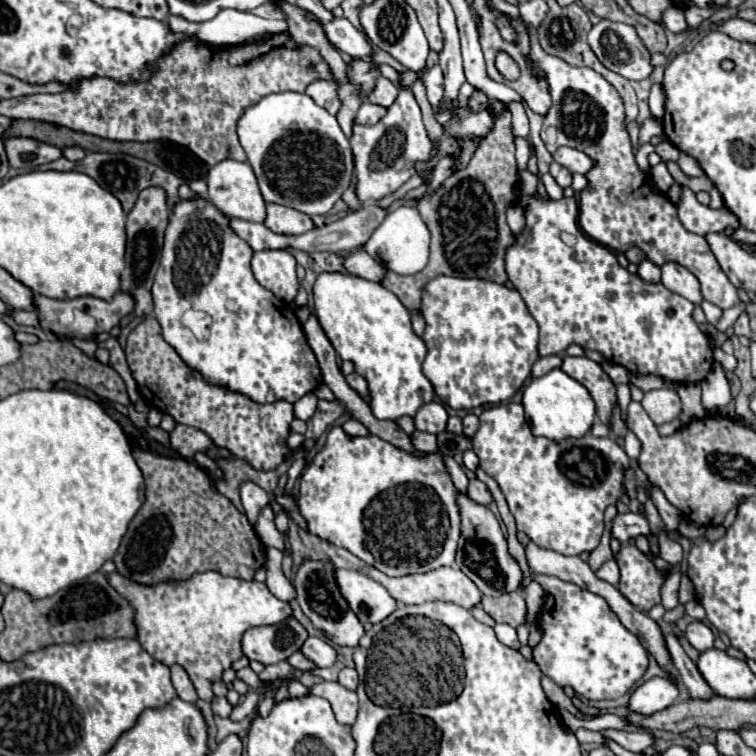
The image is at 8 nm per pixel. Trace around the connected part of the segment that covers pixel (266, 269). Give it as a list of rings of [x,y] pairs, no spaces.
[[[262,250],[252,258],[254,278],[284,302],[292,302],[298,294],[296,260],[288,250]]]

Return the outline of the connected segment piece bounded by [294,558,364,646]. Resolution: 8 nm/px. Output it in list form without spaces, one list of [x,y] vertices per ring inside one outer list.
[[[304,560],[296,572],[294,578],[294,588],[296,588],[296,600],[302,608],[302,612],[312,620],[312,624],[326,634],[326,638],[338,646],[358,646],[360,638],[364,636],[364,628],[356,614],[350,610],[348,602],[340,594],[336,576],[334,576],[334,566],[330,560]]]

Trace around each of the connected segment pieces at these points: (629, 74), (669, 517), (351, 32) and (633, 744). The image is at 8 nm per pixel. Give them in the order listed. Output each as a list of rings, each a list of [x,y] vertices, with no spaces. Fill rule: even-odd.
[[[600,20],[598,24],[592,26],[592,30],[588,32],[588,44],[594,50],[594,54],[598,56],[598,60],[612,72],[628,78],[628,80],[644,80],[650,76],[652,72],[652,64],[650,64],[650,52],[646,50],[646,46],[642,44],[642,40],[638,38],[634,26],[630,24],[622,24],[622,22],[612,22],[612,20]]]
[[[656,486],[650,488],[650,494],[652,494],[652,500],[654,500],[654,504],[656,504],[656,508],[658,508],[658,512],[660,512],[662,520],[664,520],[664,524],[668,528],[668,532],[674,532],[678,528],[678,524],[680,524],[680,510],[674,508],[672,504],[668,504],[668,500],[662,494],[662,490],[658,490]]]
[[[334,18],[332,22],[324,24],[320,22],[326,38],[342,52],[350,56],[370,56],[372,46],[368,44],[368,38],[358,32],[346,18]]]
[[[602,730],[602,736],[614,740],[622,748],[630,752],[642,752],[646,746],[650,746],[654,740],[648,732],[622,732],[622,730]]]

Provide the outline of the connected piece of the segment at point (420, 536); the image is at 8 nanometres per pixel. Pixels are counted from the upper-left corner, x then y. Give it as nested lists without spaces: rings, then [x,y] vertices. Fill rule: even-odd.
[[[332,426],[324,448],[314,456],[314,462],[300,478],[298,510],[306,520],[310,534],[346,548],[386,576],[424,574],[454,564],[460,518],[454,502],[454,484],[438,454],[414,458],[378,436],[352,438],[340,426]]]

